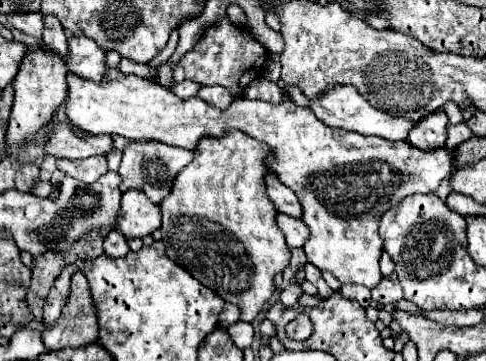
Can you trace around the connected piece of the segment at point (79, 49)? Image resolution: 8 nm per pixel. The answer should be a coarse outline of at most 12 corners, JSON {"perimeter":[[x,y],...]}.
{"perimeter":[[85,36],[69,38],[67,68],[103,80],[105,50]]}

